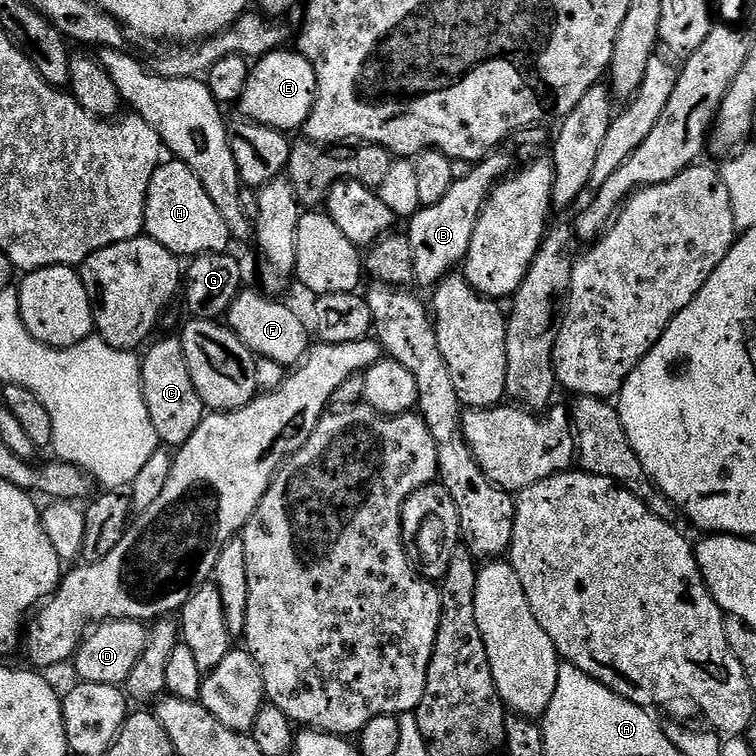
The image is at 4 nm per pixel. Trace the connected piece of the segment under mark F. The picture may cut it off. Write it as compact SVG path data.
M245 287L234 298L226 317L227 327L231 328L242 343L259 358L270 358L285 366L295 366L308 355L310 328L292 308L275 304L263 291Z

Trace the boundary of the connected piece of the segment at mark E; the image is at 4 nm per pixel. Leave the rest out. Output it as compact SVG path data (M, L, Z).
M277 50L267 52L265 56L259 57L251 65L248 77L246 78L246 90L242 90L238 101L239 115L253 120L259 124L265 124L268 128L277 128L279 132L292 134L292 131L303 129L306 121L310 118L312 107L316 101L316 75L314 66L298 50Z

